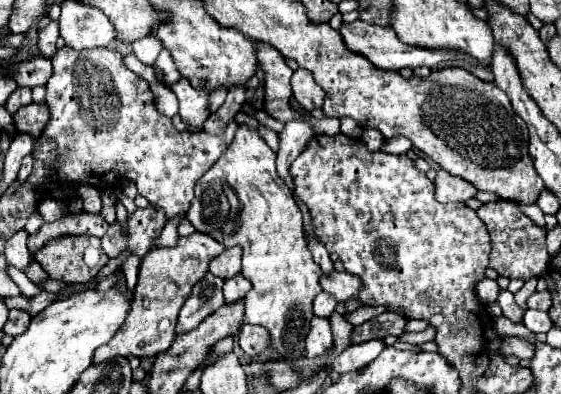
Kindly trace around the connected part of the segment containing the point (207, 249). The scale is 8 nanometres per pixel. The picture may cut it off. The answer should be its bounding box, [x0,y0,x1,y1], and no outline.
[94,232,224,364]

